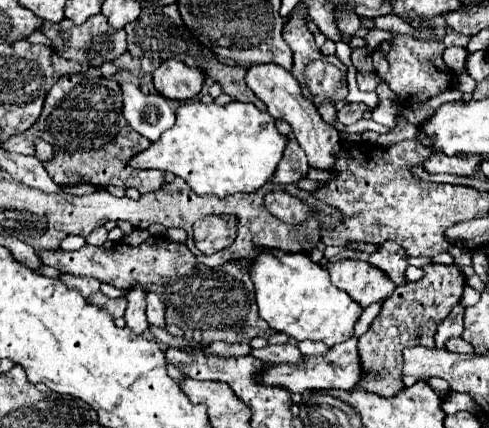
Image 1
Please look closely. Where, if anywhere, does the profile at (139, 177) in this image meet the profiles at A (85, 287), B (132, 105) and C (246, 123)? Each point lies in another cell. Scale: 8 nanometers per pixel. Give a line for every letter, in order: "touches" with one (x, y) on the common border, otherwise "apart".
A: apart
B: touches (127, 120)
C: touches (143, 168)

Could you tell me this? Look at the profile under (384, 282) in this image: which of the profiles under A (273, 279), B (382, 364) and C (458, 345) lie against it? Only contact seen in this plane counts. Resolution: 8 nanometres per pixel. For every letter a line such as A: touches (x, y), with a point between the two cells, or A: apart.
A: touches (342, 289)
B: touches (390, 295)
C: apart

